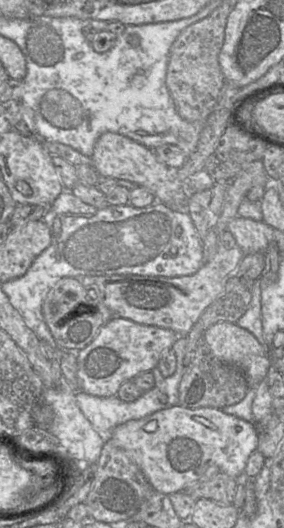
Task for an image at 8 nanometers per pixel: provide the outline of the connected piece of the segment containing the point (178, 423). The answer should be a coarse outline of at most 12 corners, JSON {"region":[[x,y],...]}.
{"region":[[180,405],[109,439],[154,491],[238,478],[253,422]]}

